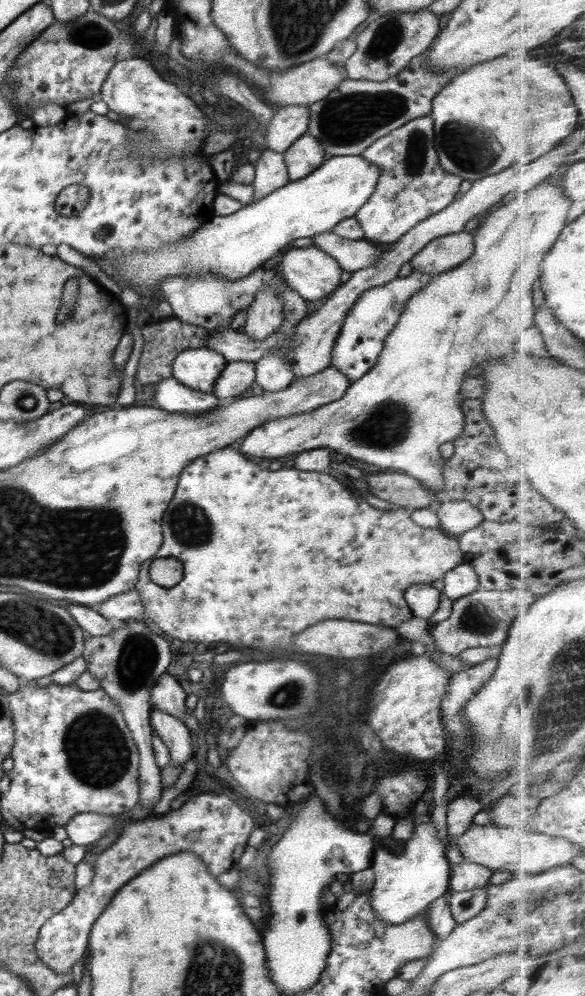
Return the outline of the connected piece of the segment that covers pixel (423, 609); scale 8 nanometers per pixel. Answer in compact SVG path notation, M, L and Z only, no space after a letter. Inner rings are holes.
M414 583L404 591L404 600L414 617L430 621L440 603L440 591L430 583Z

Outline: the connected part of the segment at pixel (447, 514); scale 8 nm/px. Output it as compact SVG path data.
M443 498L434 509L440 522L439 528L453 537L476 528L484 521L482 512L467 501Z

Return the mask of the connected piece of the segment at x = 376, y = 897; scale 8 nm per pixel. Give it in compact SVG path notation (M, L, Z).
M431 821L415 823L414 835L402 843L403 852L397 857L386 854L386 850L376 848L373 854L371 868L376 875L376 882L366 892L370 894L369 902L374 917L380 922L402 924L425 914L428 906L436 901L450 884L448 859L445 856L446 841L437 838L438 830Z

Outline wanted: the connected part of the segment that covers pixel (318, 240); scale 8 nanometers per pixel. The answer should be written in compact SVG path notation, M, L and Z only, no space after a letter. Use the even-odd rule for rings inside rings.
M334 232L311 237L314 246L338 261L342 270L354 272L374 266L382 258L383 250L366 239L350 240Z

